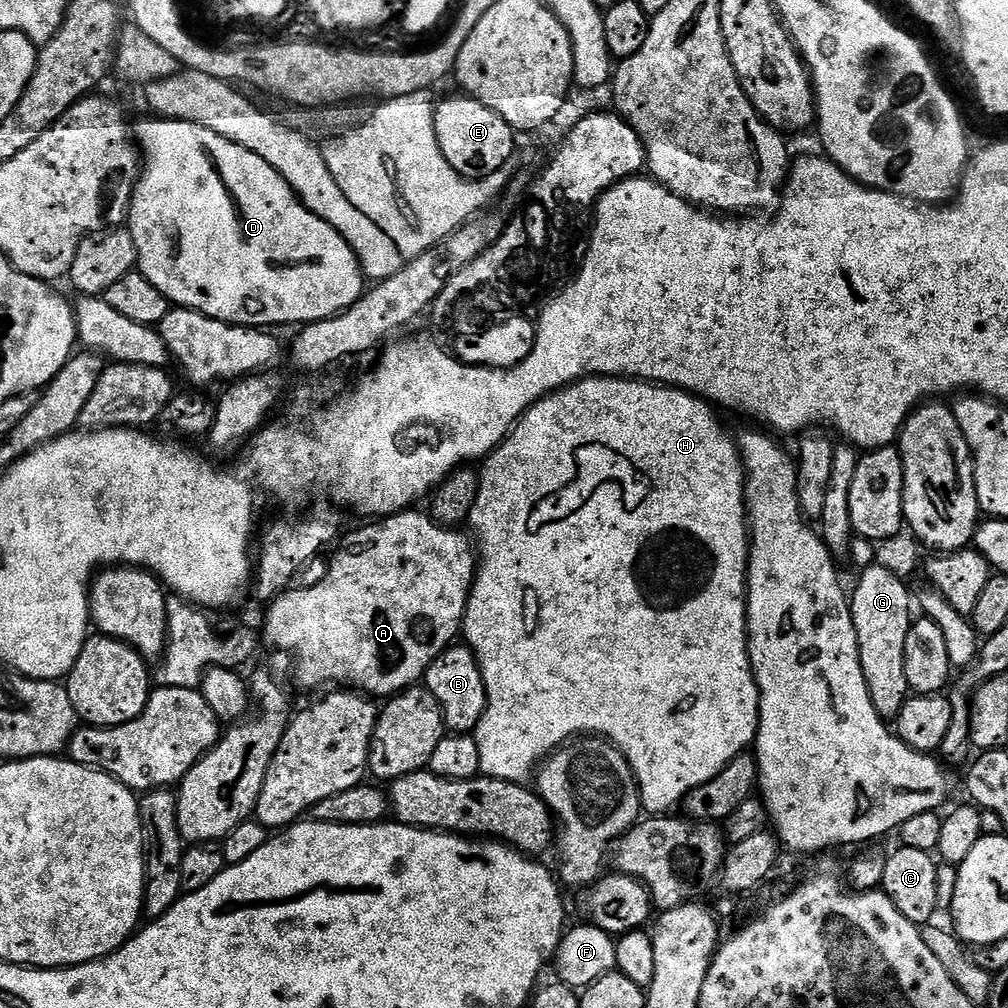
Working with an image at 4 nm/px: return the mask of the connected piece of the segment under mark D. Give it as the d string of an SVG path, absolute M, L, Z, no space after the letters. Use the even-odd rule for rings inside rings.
M151 119L142 121L134 128L134 140L142 153L142 160L144 156L144 173L141 174L140 181L132 192L132 201L128 204L126 230L134 238L138 271L147 280L154 282L154 286L158 286L158 290L166 294L169 302L182 308L193 308L195 312L227 324L272 330L275 329L275 324L303 326L331 316L339 316L360 300L366 291L366 277L354 250L350 250L350 246L340 237L338 230L334 230L334 226L322 222L322 218L315 216L297 198L295 190L288 185L286 178L282 178L282 174L278 174L278 170L274 170L274 166L270 166L270 162L262 162L258 154L222 138L222 134L214 134L214 130L206 130L206 126L198 126L189 120Z

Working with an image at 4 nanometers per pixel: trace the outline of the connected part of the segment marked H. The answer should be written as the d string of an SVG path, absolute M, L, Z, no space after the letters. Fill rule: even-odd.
M597 376L585 378L553 392L551 396L539 400L534 407L521 416L515 428L508 433L500 447L492 451L492 455L483 461L479 469L480 485L478 498L474 498L474 510L468 516L467 523L476 531L474 548L478 553L476 580L472 583L468 605L464 611L462 640L471 648L476 656L478 666L482 670L482 678L486 686L486 710L475 730L478 742L478 758L480 770L485 776L503 778L515 784L524 784L533 779L538 765L552 755L557 748L569 743L577 734L591 734L593 737L607 738L616 745L616 749L630 762L632 773L640 787L640 802L643 811L648 814L668 814L672 807L679 805L684 797L691 794L698 786L710 782L733 760L734 757L747 753L755 745L756 731L760 725L760 691L756 685L756 676L752 673L752 663L748 657L748 550L750 547L750 529L748 527L748 509L746 507L746 473L744 462L740 459L737 441L724 433L722 425L705 401L690 392L682 392L678 388L670 388L658 384L650 384L643 380L617 378L615 376Z

